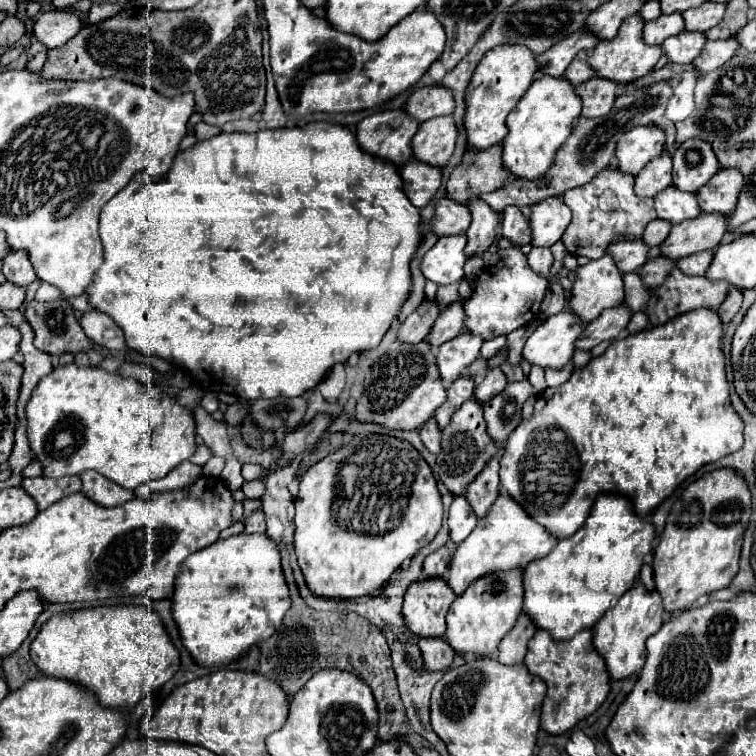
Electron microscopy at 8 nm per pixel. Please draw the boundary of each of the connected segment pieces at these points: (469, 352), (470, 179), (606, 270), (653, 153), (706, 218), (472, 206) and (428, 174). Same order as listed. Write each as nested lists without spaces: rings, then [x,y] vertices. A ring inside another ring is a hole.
[[[459,334],[457,338],[451,338],[449,342],[441,344],[437,350],[437,368],[441,374],[441,382],[449,386],[459,376],[467,374],[469,364],[479,356],[483,340],[473,334]]]
[[[501,146],[489,150],[467,150],[461,164],[451,172],[447,182],[447,198],[465,204],[483,192],[503,186],[509,174],[501,166]]]
[[[603,256],[599,260],[589,260],[585,266],[575,270],[575,282],[567,308],[573,310],[581,322],[591,322],[603,310],[619,306],[623,296],[621,272],[617,272],[613,258]]]
[[[635,126],[617,142],[617,168],[637,176],[665,148],[665,132],[657,126]]]
[[[699,214],[671,228],[667,240],[661,244],[661,256],[679,260],[703,250],[713,250],[723,242],[727,232],[727,218],[721,218],[721,214]]]
[[[471,200],[467,206],[469,206],[469,212],[471,212],[471,224],[467,228],[465,254],[473,256],[473,254],[485,252],[493,244],[499,214],[493,212],[491,206],[485,204],[483,200],[475,200],[475,202]]]
[[[415,158],[401,168],[403,192],[411,200],[413,206],[423,208],[435,196],[441,184],[441,170],[433,170],[433,166],[421,166]]]

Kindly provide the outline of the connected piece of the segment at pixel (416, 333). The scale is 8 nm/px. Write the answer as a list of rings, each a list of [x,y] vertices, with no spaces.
[[[423,302],[423,304],[421,304],[411,316],[407,316],[405,322],[399,326],[399,330],[397,330],[399,342],[409,342],[409,344],[421,342],[421,340],[429,334],[429,330],[431,330],[431,326],[433,326],[433,322],[435,322],[437,316],[439,316],[437,304],[435,304],[435,302]]]

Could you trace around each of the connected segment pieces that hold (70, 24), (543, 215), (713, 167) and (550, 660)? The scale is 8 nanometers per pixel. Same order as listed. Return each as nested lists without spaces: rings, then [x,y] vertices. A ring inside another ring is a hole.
[[[49,10],[43,12],[35,22],[33,34],[47,48],[59,48],[69,38],[73,38],[73,34],[77,34],[79,28],[81,28],[81,20],[75,12]]]
[[[547,198],[531,206],[531,246],[553,246],[561,240],[565,228],[571,224],[571,210],[561,198]]]
[[[689,140],[681,144],[673,156],[673,186],[683,192],[697,192],[719,170],[717,158],[707,142]],[[691,158],[697,158],[695,164]]]
[[[537,630],[529,640],[525,666],[529,674],[539,676],[547,684],[547,694],[541,706],[541,730],[547,734],[557,736],[571,730],[577,722],[593,714],[609,694],[609,674],[603,666],[603,658],[593,646],[591,630],[581,630],[573,638],[561,642],[551,640],[549,632]]]

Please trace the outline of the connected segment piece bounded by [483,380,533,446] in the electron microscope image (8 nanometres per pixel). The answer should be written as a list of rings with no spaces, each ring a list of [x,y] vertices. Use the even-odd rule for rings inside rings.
[[[529,380],[513,382],[483,406],[487,434],[493,438],[497,446],[503,446],[509,434],[521,422],[521,408],[529,396],[533,396],[533,388]]]

